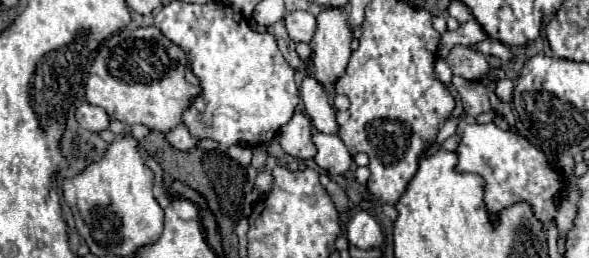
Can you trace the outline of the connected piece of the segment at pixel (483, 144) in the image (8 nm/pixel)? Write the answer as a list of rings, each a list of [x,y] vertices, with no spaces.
[[[465,116],[457,128],[461,136],[461,144],[455,150],[459,154],[459,172],[477,172],[485,180],[485,204],[497,214],[499,210],[525,200],[533,206],[539,220],[549,224],[557,208],[553,204],[553,196],[561,192],[563,178],[549,166],[545,154],[535,148],[529,140],[515,134],[513,130],[501,130],[495,124],[477,124],[473,116]]]

